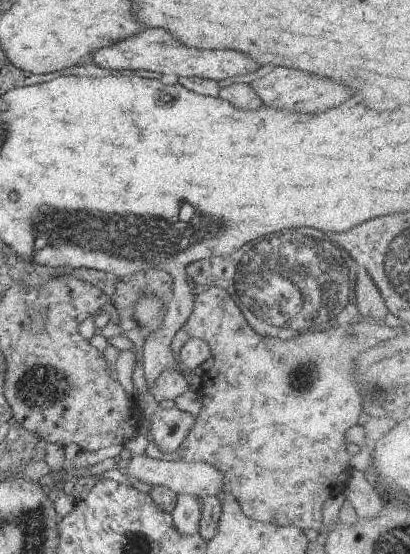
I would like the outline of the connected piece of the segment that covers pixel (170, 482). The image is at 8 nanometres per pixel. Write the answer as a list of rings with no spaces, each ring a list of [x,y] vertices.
[[[137,455],[130,459],[126,470],[122,469],[126,475],[138,478],[140,481],[150,485],[166,485],[177,494],[194,494],[199,497],[216,496],[225,485],[224,474],[215,467],[208,465],[205,461],[187,462],[186,460],[168,461],[159,458],[152,458],[146,455]]]

